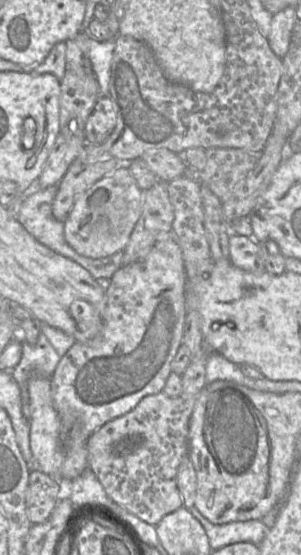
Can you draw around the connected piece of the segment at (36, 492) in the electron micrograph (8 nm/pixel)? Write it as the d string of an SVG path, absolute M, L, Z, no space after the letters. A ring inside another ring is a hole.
M31 470L26 491L26 514L32 524L45 522L58 502L58 479Z

